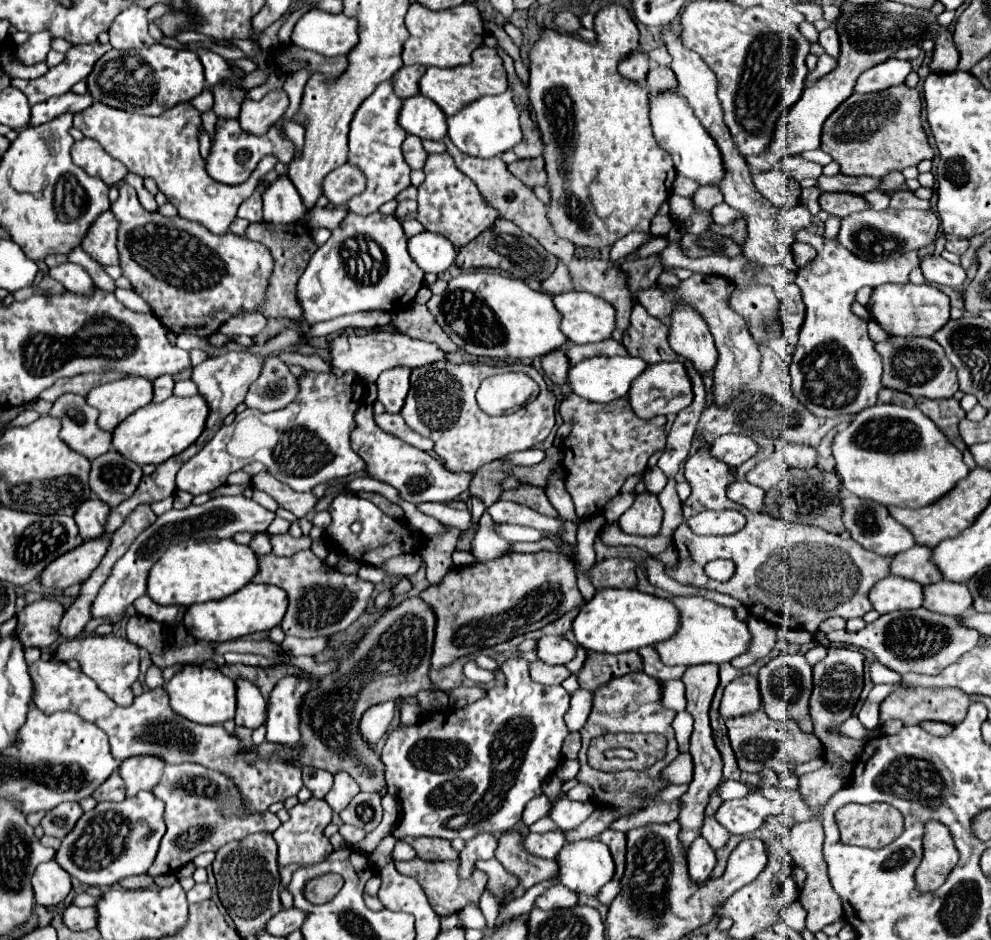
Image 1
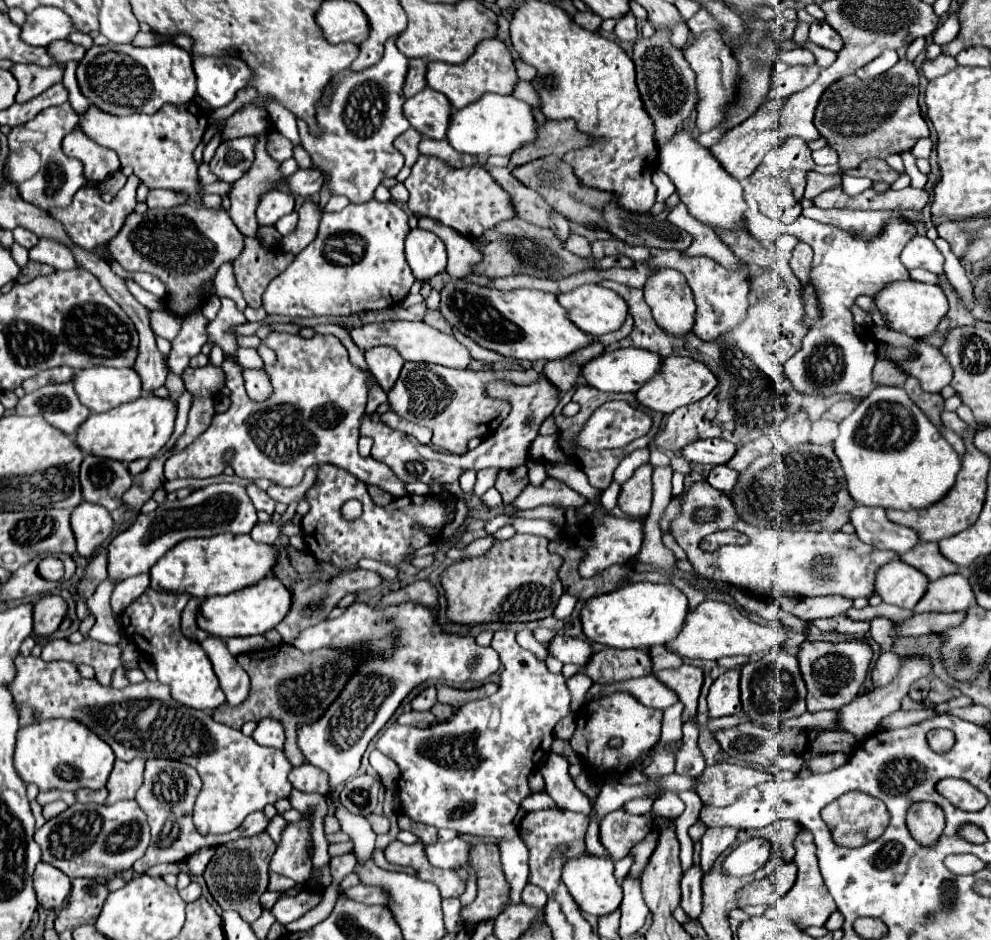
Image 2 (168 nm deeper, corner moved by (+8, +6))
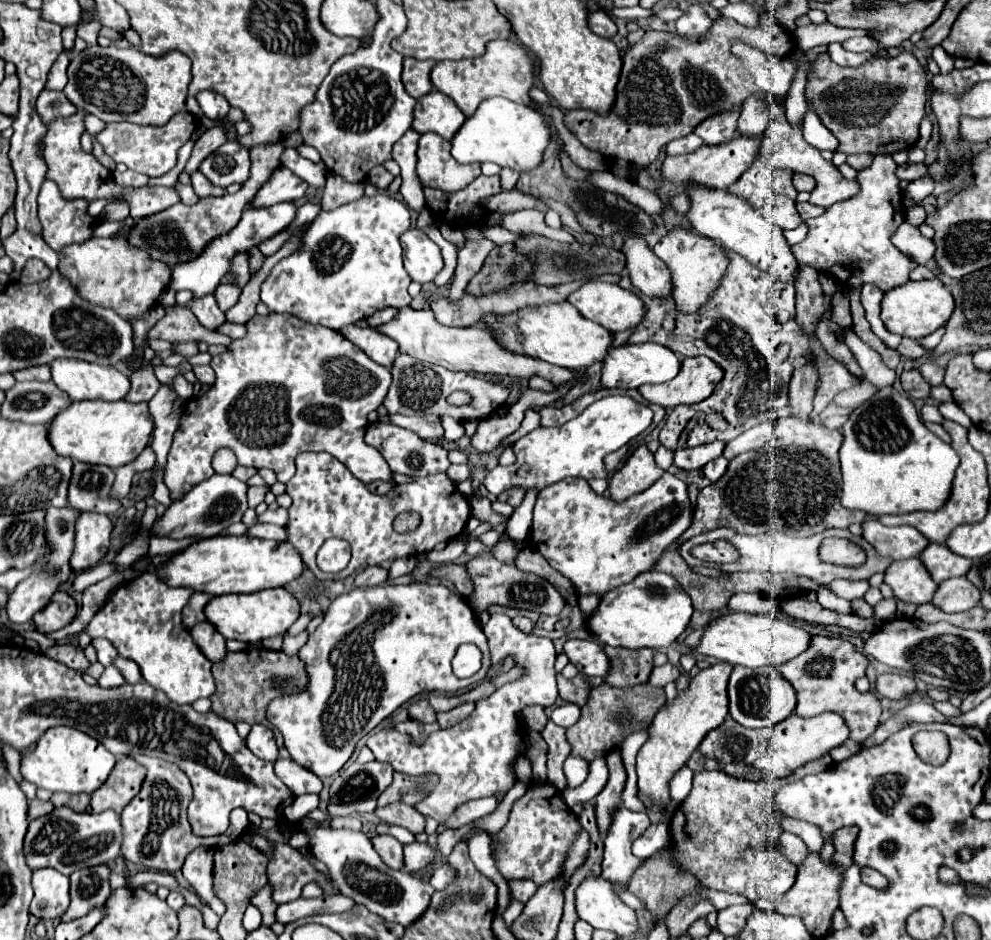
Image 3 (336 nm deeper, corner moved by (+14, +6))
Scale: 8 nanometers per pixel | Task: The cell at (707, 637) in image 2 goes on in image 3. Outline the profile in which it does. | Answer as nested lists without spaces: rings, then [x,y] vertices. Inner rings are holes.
[[[726,614],[708,624],[708,630],[704,632],[696,652],[700,656],[712,656],[716,660],[740,664],[748,668],[762,668],[762,666],[778,668],[780,664],[806,652],[810,646],[810,640],[812,640],[810,632],[772,614],[756,614],[756,616]]]

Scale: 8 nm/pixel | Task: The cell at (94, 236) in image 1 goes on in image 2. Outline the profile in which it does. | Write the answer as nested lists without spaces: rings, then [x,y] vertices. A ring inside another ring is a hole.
[[[136,174],[128,176],[128,182],[124,186],[124,190],[120,190],[120,194],[114,196],[112,202],[104,202],[100,198],[100,190],[98,188],[88,188],[88,186],[82,186],[74,200],[72,200],[72,206],[68,206],[68,210],[50,210],[54,218],[60,218],[60,222],[64,222],[68,226],[68,234],[72,234],[72,240],[78,244],[78,246],[84,246],[86,250],[96,250],[96,248],[102,248],[102,256],[108,260],[110,258],[110,250],[106,248],[108,246],[108,240],[112,236],[116,236],[124,224],[124,218],[134,212],[136,208],[136,188],[138,188],[140,180],[136,178]]]

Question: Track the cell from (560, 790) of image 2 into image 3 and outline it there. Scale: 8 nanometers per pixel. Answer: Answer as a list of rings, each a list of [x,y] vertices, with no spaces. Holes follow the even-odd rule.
[[[598,758],[590,764],[590,772],[588,772],[588,780],[578,786],[576,790],[566,790],[562,792],[562,798],[566,800],[568,806],[574,806],[576,802],[590,802],[594,800],[602,788],[606,786],[608,782],[608,766],[606,766],[606,760],[604,758]]]

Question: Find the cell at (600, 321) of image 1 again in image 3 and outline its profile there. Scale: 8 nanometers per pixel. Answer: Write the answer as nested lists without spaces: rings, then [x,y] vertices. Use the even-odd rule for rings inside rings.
[[[588,280],[588,282],[584,282],[576,292],[570,294],[568,302],[574,304],[582,316],[586,316],[586,318],[602,324],[610,332],[632,330],[632,328],[636,328],[642,322],[642,318],[646,314],[644,302],[634,292],[624,290],[618,284],[606,284],[606,282],[600,282],[600,280]]]

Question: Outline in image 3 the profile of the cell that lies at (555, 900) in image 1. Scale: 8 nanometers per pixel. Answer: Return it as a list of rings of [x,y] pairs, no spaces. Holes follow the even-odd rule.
[[[510,880],[508,884],[510,884],[510,894],[522,904],[528,902],[534,896],[534,892],[538,890],[538,886],[532,880]]]

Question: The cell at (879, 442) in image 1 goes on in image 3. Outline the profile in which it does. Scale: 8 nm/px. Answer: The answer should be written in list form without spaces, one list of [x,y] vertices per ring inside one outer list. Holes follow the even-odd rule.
[[[892,386],[858,406],[842,434],[842,506],[882,516],[938,510],[950,498],[958,454],[922,424],[914,404]]]

